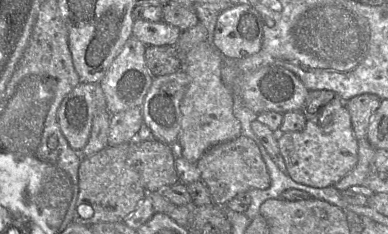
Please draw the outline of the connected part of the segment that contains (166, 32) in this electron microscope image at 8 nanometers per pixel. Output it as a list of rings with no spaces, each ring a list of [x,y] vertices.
[[[141,18],[134,20],[132,35],[146,46],[175,46],[181,30],[164,21],[148,21]]]

